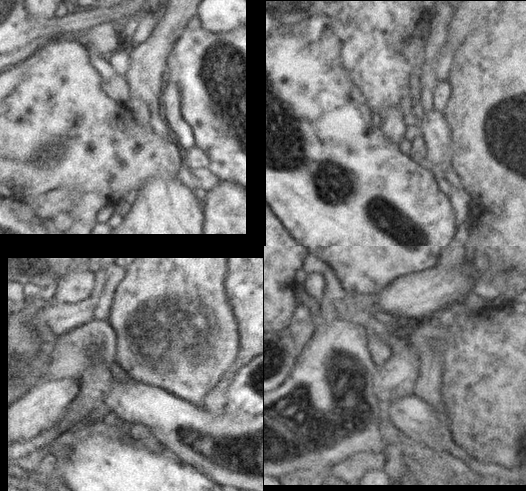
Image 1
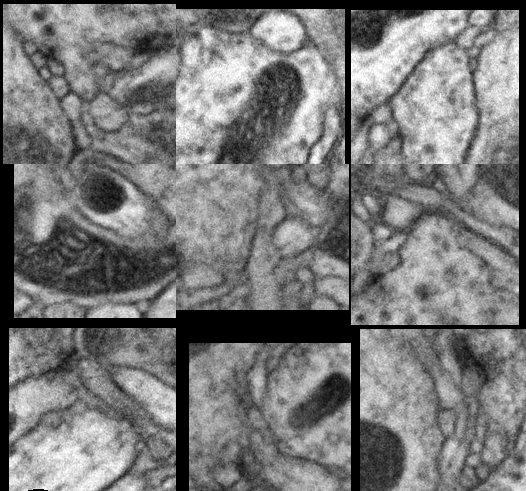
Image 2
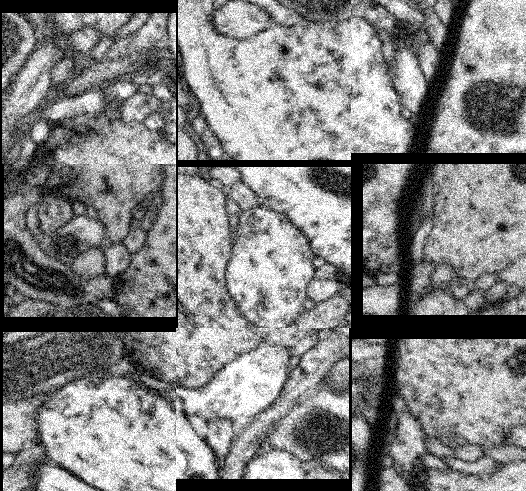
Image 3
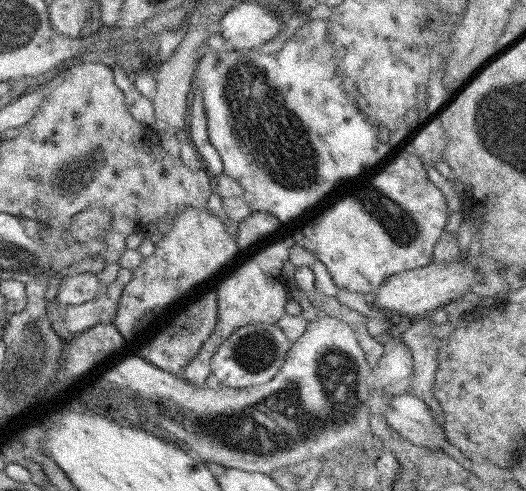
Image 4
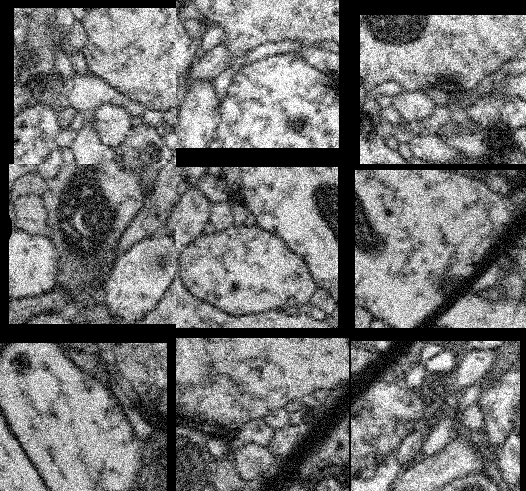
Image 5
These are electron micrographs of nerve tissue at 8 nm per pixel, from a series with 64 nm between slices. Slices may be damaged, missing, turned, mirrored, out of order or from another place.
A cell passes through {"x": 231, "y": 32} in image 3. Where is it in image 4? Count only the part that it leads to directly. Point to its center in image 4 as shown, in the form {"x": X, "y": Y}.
{"x": 248, "y": 25}

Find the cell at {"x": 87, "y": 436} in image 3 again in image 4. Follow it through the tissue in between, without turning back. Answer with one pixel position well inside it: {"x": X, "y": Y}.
{"x": 131, "y": 476}

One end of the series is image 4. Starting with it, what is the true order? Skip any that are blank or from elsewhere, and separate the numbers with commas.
4, 1, 2, 5, 3

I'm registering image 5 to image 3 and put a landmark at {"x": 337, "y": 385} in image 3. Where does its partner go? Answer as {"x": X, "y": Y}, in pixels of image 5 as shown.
{"x": 131, "y": 195}

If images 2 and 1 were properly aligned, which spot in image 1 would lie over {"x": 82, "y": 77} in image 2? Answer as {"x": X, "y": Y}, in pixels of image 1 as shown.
{"x": 77, "y": 225}

